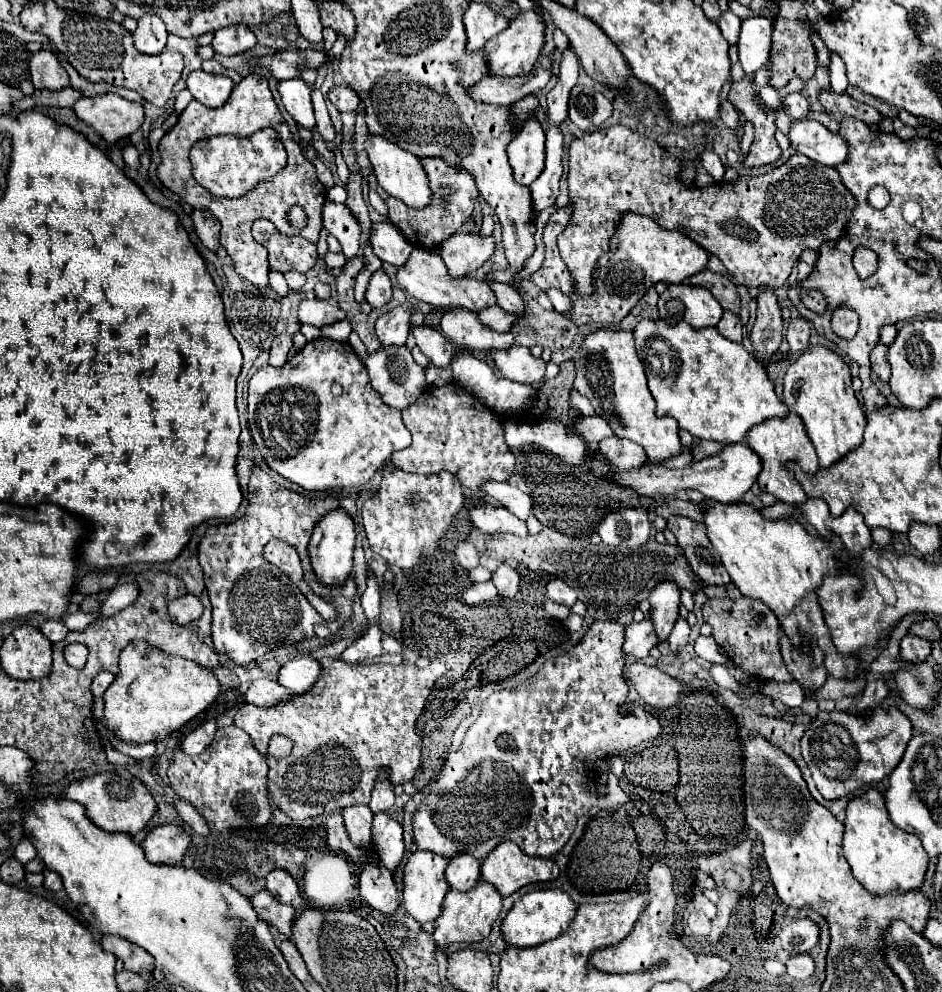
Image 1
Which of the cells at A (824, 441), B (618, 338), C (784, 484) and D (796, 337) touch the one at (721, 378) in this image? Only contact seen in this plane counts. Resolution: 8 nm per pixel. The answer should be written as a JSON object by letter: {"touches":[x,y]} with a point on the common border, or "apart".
{"A":{"touches":[786,405]},"B":{"touches":[647,384]},"C":{"touches":[767,419]},"D":"apart"}

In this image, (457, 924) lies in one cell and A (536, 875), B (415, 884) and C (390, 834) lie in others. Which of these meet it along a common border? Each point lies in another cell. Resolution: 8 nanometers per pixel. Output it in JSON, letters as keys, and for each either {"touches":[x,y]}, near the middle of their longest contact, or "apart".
{"A":{"touches":[493,885]},"B":{"touches":[442,904]},"C":"apart"}

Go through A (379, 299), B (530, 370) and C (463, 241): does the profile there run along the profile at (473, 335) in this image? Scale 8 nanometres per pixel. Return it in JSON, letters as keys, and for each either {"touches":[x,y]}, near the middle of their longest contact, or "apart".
{"A":"apart","B":{"touches":[502,348]},"C":"apart"}

